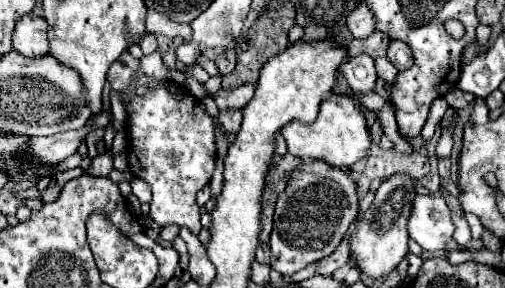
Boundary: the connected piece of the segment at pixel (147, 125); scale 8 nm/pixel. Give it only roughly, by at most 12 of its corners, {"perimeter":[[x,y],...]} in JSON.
{"perimeter":[[124,51],[108,81],[150,85],[126,103],[130,171],[150,217],[188,227],[212,179],[214,123],[180,85]]}

